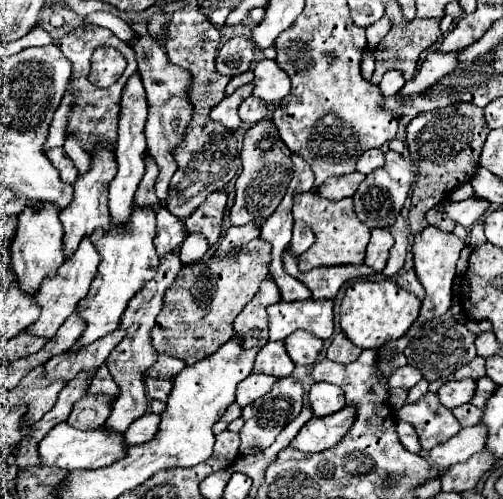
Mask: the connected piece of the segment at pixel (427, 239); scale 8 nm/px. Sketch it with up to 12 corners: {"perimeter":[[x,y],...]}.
{"perimeter":[[424,228],[414,240],[414,270],[426,290],[422,322],[452,306],[464,242]]}

